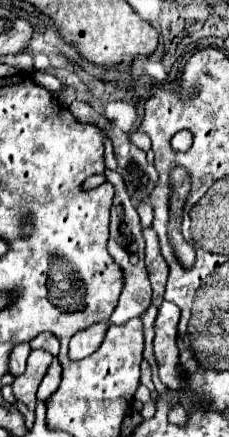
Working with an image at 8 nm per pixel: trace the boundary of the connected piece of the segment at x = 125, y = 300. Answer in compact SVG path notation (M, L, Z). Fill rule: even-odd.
M108 168L104 170L104 174L106 174L106 180L116 190L114 204L112 204L112 214L110 214L108 252L124 268L124 290L120 294L120 302L118 302L110 322L112 324L124 324L126 320L130 320L134 316L142 316L146 312L146 308L152 302L152 288L150 288L150 280L148 280L148 272L146 272L146 264L144 264L144 238L142 238L142 226L140 226L138 212L130 202L130 196L124 188L122 176L116 170L108 170Z

